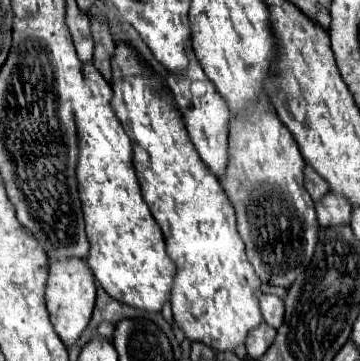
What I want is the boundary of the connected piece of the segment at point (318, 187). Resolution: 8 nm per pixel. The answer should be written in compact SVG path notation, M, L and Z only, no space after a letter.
M305 165L303 175L305 175L305 179L303 179L303 181L305 181L305 189L309 191L311 199L313 199L313 201L319 201L319 199L329 191L327 181L325 181L321 175L317 175L317 171L311 169L309 165Z

